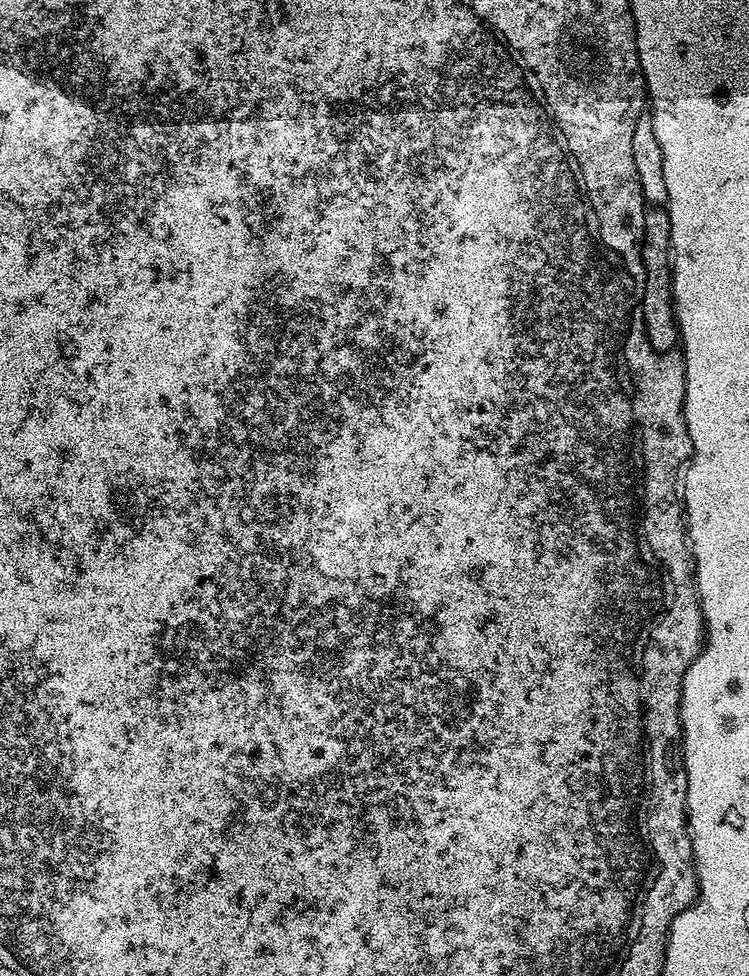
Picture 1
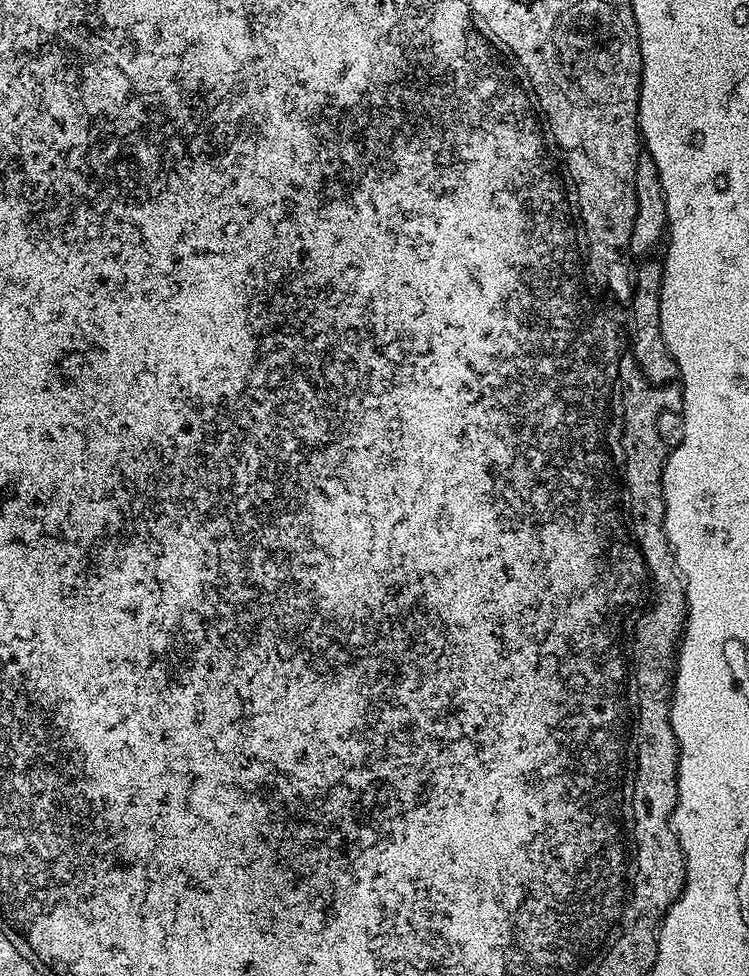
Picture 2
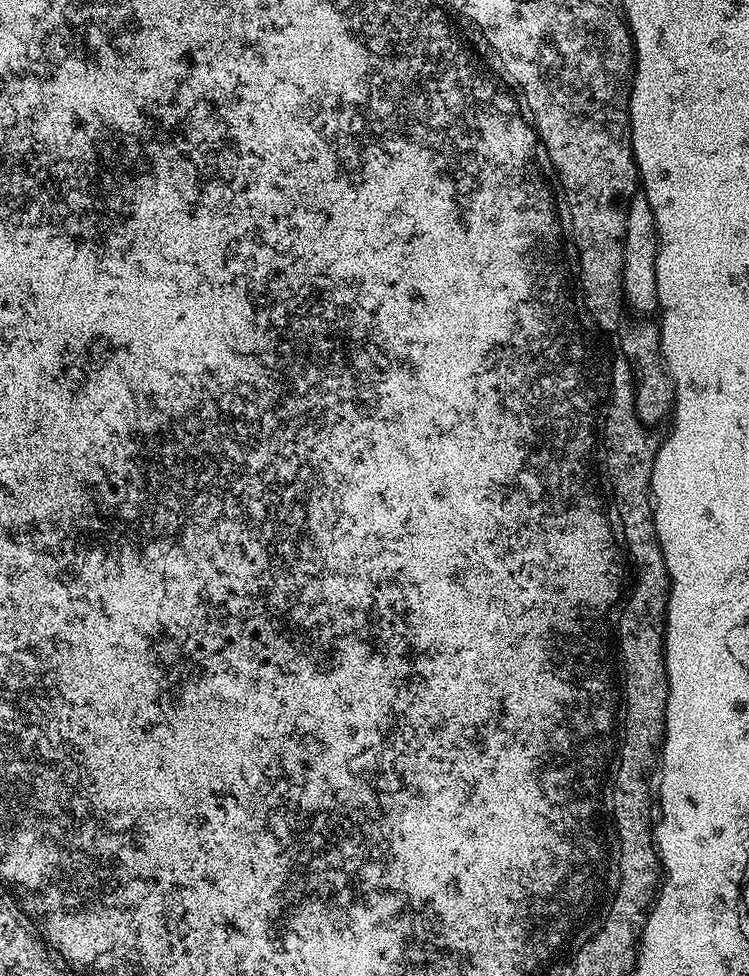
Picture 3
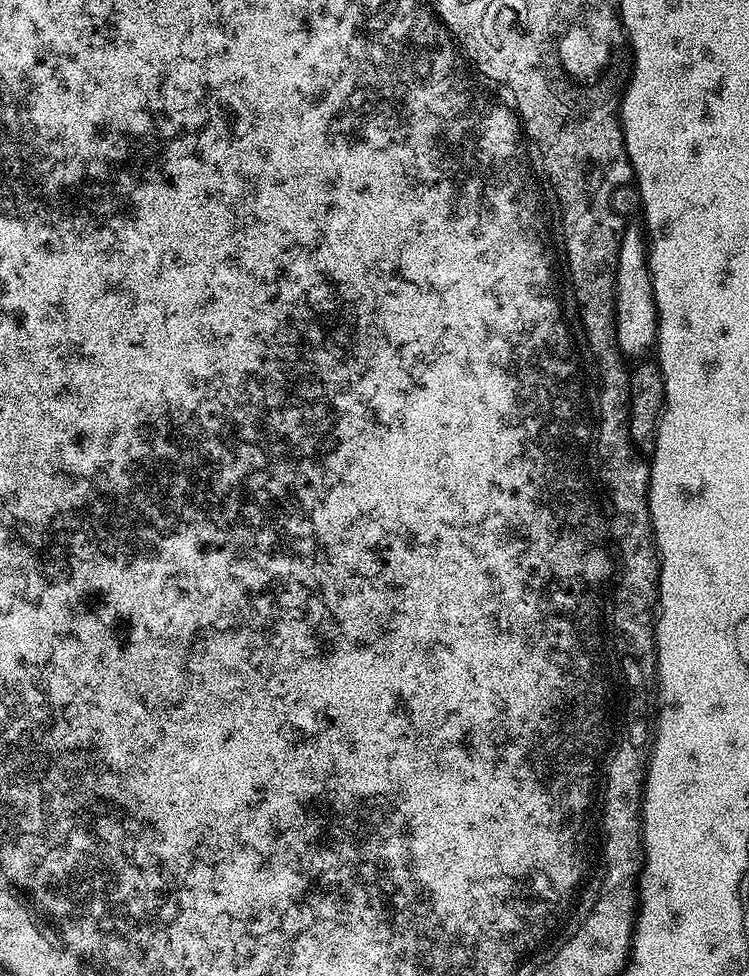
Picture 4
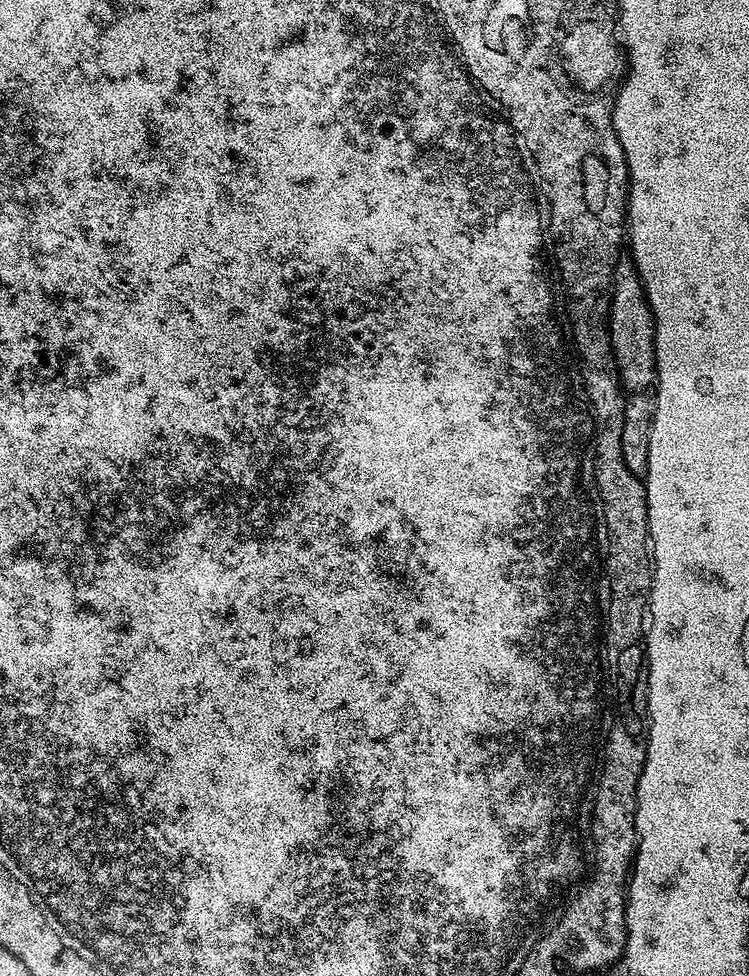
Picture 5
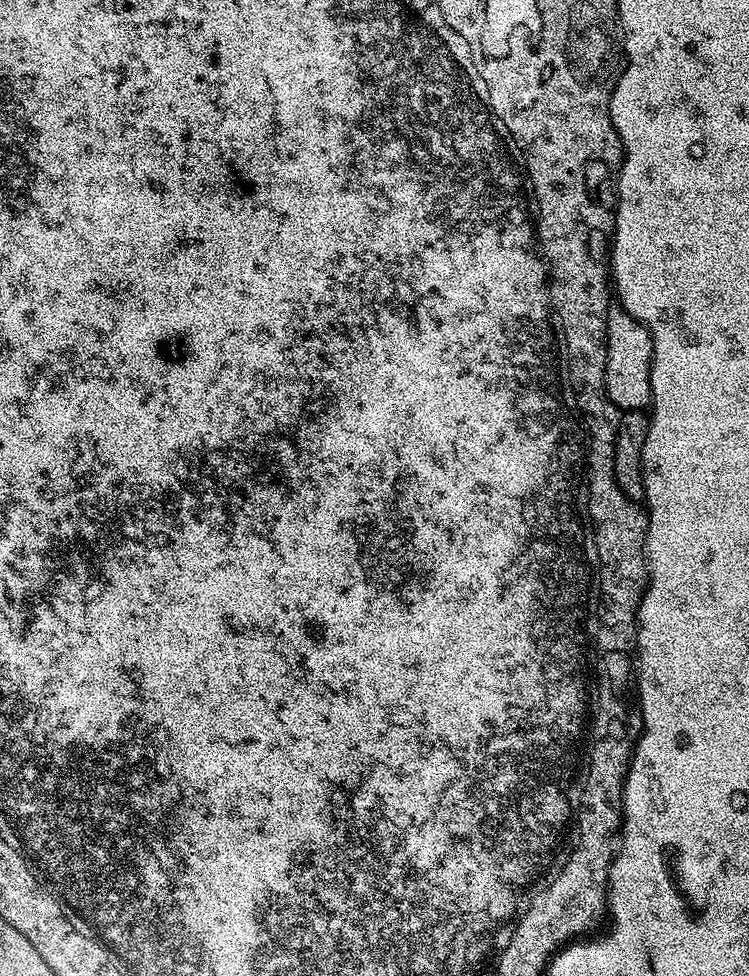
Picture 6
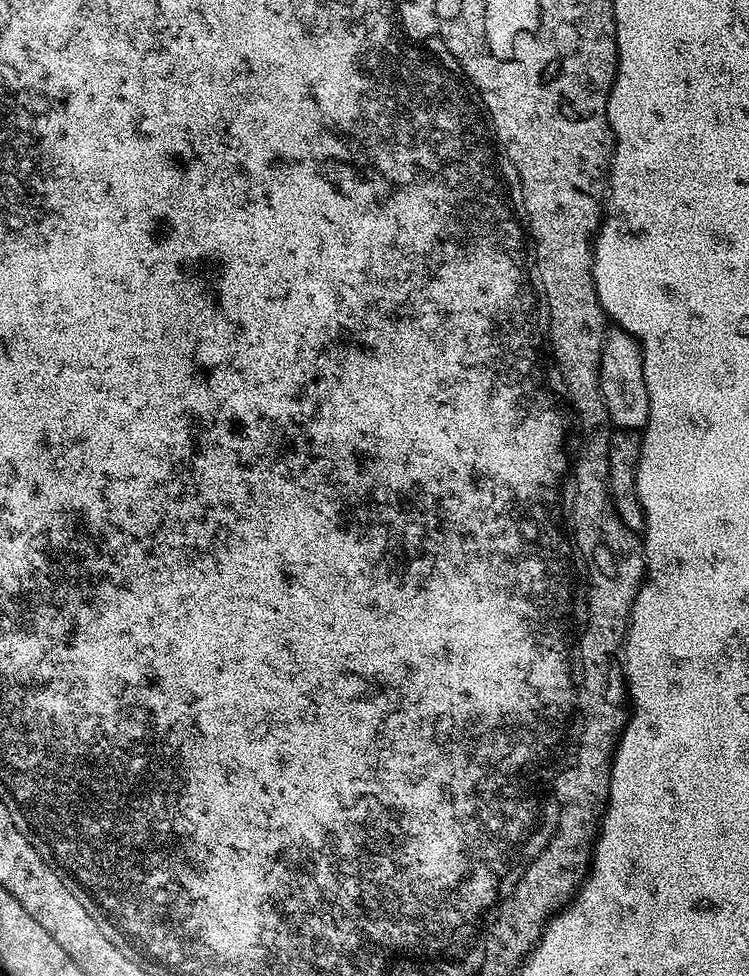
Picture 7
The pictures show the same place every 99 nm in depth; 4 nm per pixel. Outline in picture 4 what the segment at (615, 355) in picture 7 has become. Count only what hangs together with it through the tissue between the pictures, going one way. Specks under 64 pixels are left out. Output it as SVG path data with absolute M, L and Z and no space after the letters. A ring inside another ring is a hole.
M629 223L625 227L616 271L616 341L620 351L628 358L640 355L646 348L651 349L658 339L656 299L648 269L650 248L646 243L645 229L636 224Z

